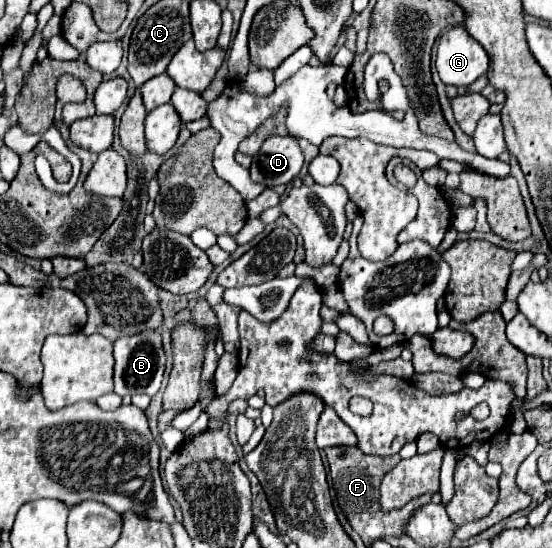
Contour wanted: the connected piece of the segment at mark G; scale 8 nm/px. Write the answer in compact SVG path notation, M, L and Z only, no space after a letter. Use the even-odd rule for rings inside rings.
M454 27L440 35L436 69L446 85L470 85L488 69L488 55L464 27Z

